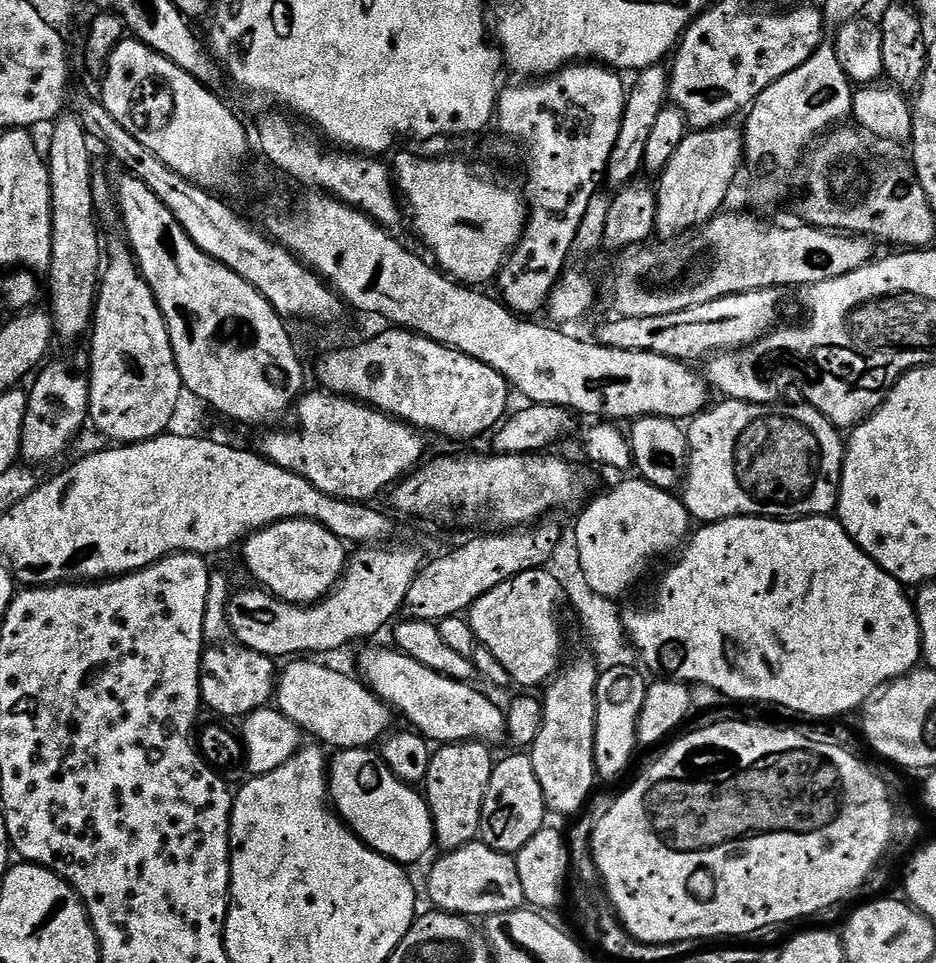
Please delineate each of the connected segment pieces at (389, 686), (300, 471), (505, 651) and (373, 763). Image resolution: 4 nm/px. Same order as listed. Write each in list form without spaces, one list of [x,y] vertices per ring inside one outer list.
[[[387,647],[368,648],[361,654],[359,679],[393,713],[400,715],[401,712],[425,740],[440,746],[461,744],[463,740],[478,740],[496,746],[500,739],[505,739],[508,731],[504,721],[505,709],[501,705],[499,708],[486,693],[471,688],[471,683],[451,680],[422,666],[422,662],[414,662],[414,658],[397,652],[395,647]]]
[[[324,390],[305,391],[294,405],[296,428],[277,427],[264,440],[262,455],[264,459],[282,466],[282,470],[290,470],[306,482],[310,482],[318,490],[340,500],[357,502],[375,501],[375,496],[385,488],[391,489],[400,483],[409,472],[420,467],[424,456],[424,440],[417,429],[403,420],[394,420],[385,412],[371,408],[343,394],[329,394]]]
[[[545,567],[535,568],[526,570],[502,582],[502,586],[494,586],[494,590],[482,594],[482,598],[475,600],[468,609],[466,619],[474,630],[477,645],[490,650],[490,654],[494,654],[498,662],[502,662],[506,674],[510,674],[512,684],[521,684],[524,687],[521,689],[524,690],[536,690],[532,688],[538,687],[539,684],[539,688],[547,685],[562,668],[560,655],[564,652],[564,636],[560,633],[560,602],[562,604],[564,599],[564,591],[557,579],[549,574]]]
[[[368,748],[337,751],[328,766],[326,791],[336,815],[367,848],[373,848],[387,860],[409,866],[418,863],[434,848],[432,815],[427,799],[413,785],[396,777],[375,751]]]

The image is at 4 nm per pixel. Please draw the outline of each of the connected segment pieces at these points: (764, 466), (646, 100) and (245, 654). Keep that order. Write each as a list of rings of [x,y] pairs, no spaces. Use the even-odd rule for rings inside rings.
[[[725,399],[724,404],[709,407],[698,416],[691,417],[687,425],[688,467],[682,481],[682,499],[693,521],[714,524],[731,516],[762,516],[765,518],[803,518],[805,516],[831,517],[836,511],[836,499],[840,497],[840,475],[844,469],[845,441],[836,425],[830,423],[821,412],[807,402],[800,404],[764,404],[746,400]]]
[[[663,63],[641,68],[635,73],[636,81],[627,89],[622,126],[618,130],[618,142],[610,154],[606,173],[607,183],[612,183],[613,189],[619,190],[624,185],[633,183],[639,177],[636,175],[644,168],[646,141],[650,138],[650,130],[654,130],[654,122],[658,122],[658,114],[666,107],[668,74],[669,69]]]
[[[229,642],[225,648],[212,648],[209,647],[207,651],[204,653],[204,658],[200,662],[200,698],[205,709],[208,708],[212,712],[217,712],[220,716],[237,716],[237,718],[243,718],[249,716],[254,710],[258,710],[259,708],[265,707],[273,699],[274,693],[276,691],[276,682],[278,679],[278,664],[276,668],[277,661],[270,656],[263,656],[262,654],[258,654],[254,650],[250,650],[249,648],[243,648],[241,644],[235,642]]]

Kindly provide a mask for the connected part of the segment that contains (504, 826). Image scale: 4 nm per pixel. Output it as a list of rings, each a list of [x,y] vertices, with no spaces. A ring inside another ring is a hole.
[[[528,754],[508,756],[497,763],[492,770],[490,786],[486,790],[486,798],[482,806],[482,822],[480,823],[479,839],[486,846],[499,852],[515,854],[545,827],[546,807],[542,787],[534,774],[534,766]]]

